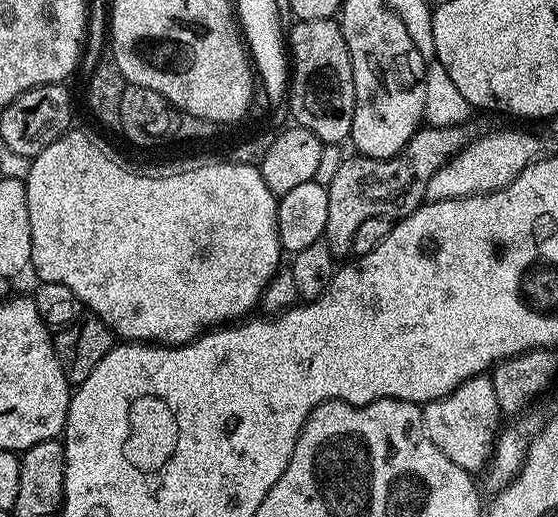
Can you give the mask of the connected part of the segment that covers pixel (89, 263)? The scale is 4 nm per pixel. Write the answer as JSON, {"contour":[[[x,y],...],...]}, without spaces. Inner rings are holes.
{"contour":[[[68,130],[61,138],[57,138],[57,142],[53,142],[53,146],[45,146],[45,150],[41,150],[41,154],[37,154],[31,160],[31,169],[25,181],[27,186],[27,201],[29,202],[29,230],[31,231],[31,262],[30,267],[35,268],[35,272],[40,277],[42,283],[57,282],[61,286],[69,286],[69,290],[73,290],[73,294],[77,294],[80,305],[88,313],[94,314],[102,318],[109,325],[111,331],[116,337],[122,338],[127,342],[150,342],[153,344],[188,344],[191,340],[195,340],[198,336],[202,336],[204,332],[212,331],[220,326],[226,325],[228,322],[239,322],[248,315],[247,312],[251,307],[258,305],[263,298],[265,286],[273,278],[275,272],[280,271],[279,256],[284,255],[283,248],[279,244],[279,235],[277,234],[277,210],[279,209],[279,201],[275,193],[269,190],[269,186],[265,186],[265,178],[259,173],[258,167],[253,164],[234,164],[224,163],[203,166],[203,172],[187,172],[187,176],[175,176],[175,180],[135,180],[135,176],[127,176],[127,172],[119,172],[117,163],[110,160],[106,151],[99,149],[89,137],[83,132],[75,132],[76,130]]]}

